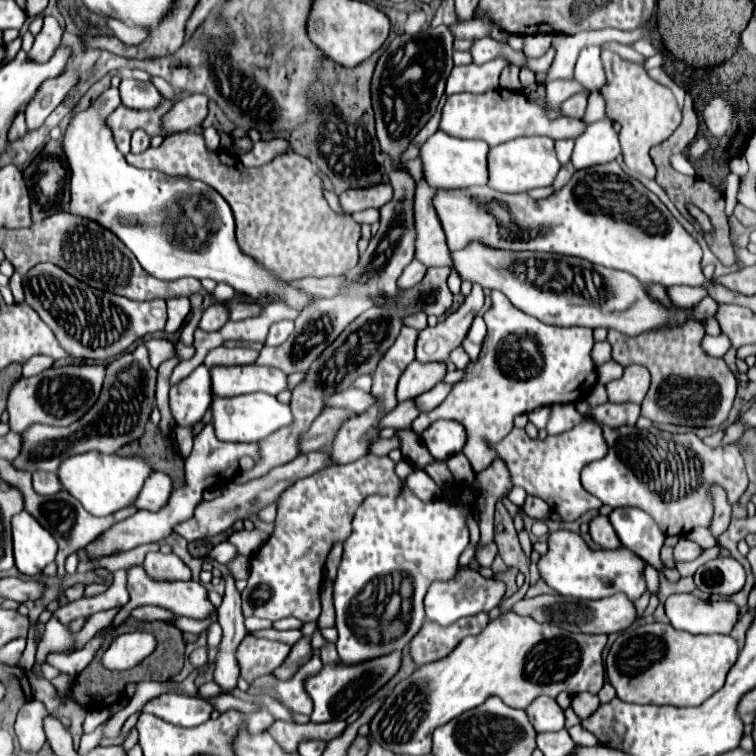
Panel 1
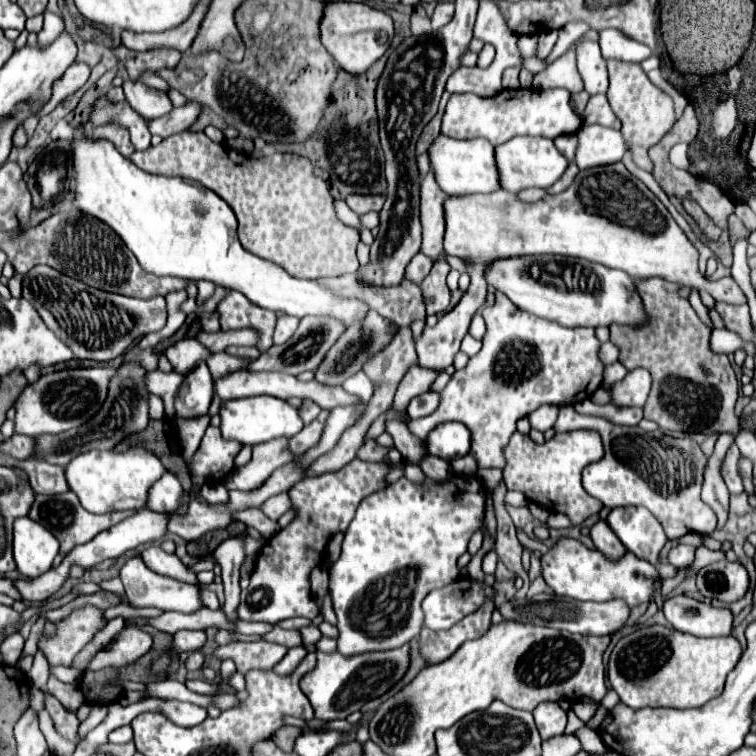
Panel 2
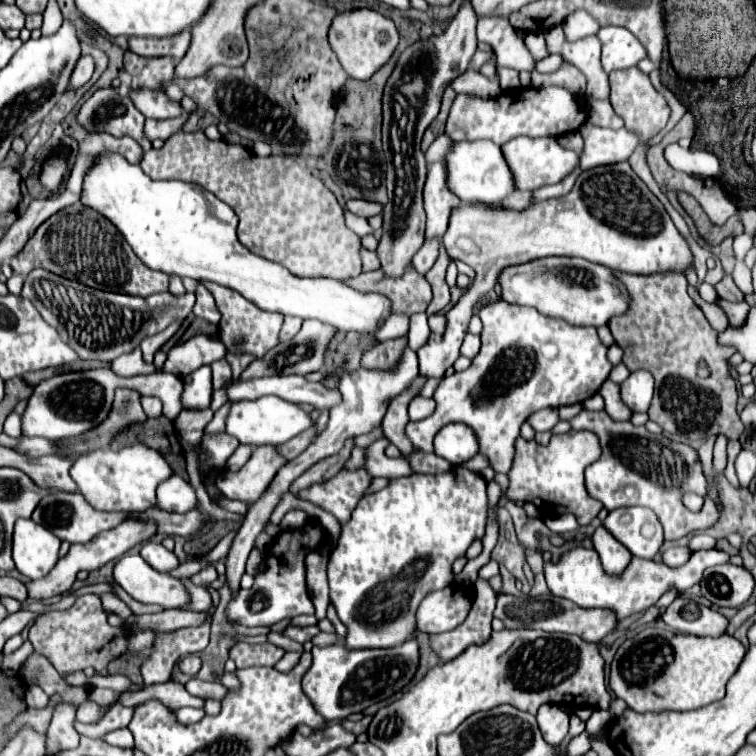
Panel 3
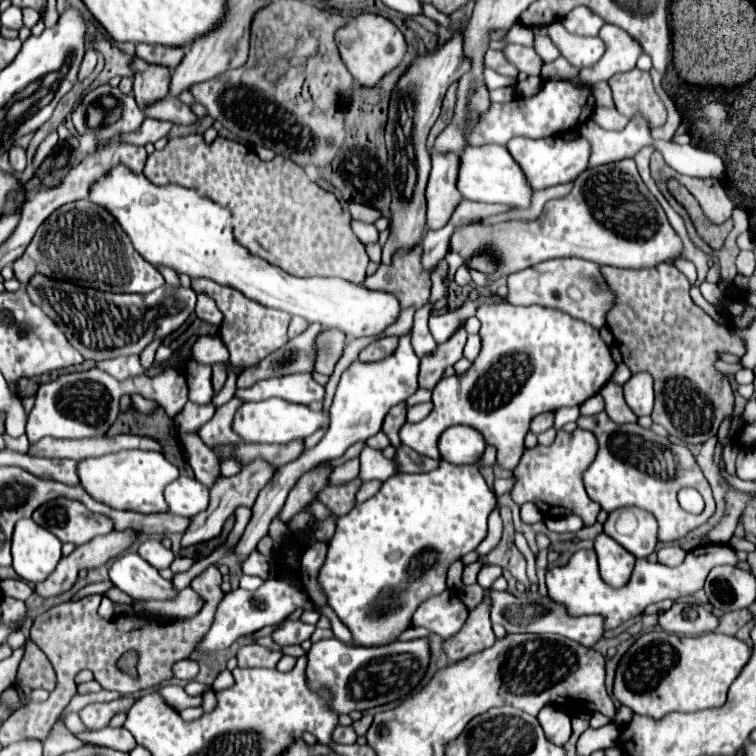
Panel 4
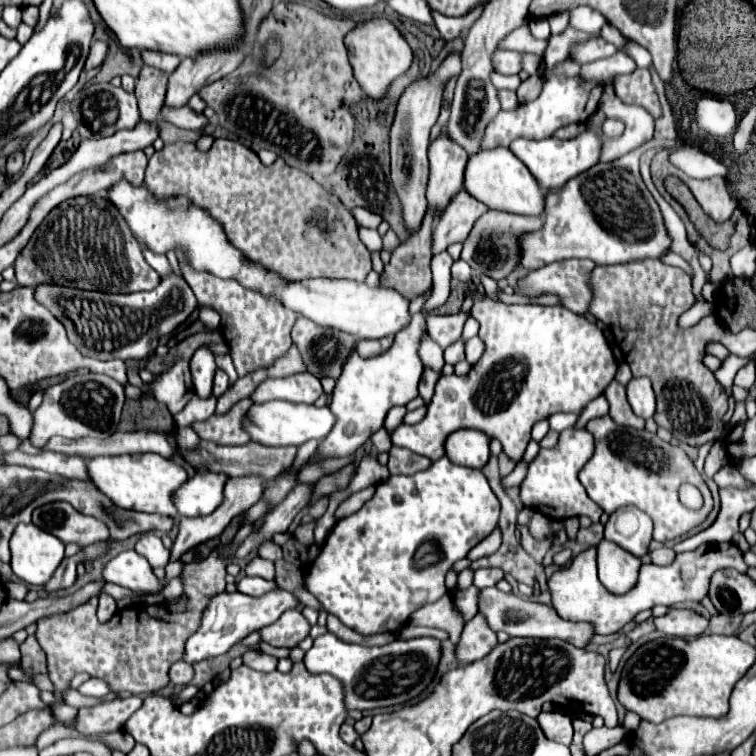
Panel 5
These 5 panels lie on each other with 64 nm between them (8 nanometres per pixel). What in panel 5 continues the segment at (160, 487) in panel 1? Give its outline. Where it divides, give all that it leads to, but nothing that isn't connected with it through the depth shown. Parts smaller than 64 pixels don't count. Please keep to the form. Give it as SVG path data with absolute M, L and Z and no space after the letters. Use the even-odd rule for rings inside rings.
M196 474L188 478L174 498L180 516L206 516L222 502L222 488L228 476L220 474Z

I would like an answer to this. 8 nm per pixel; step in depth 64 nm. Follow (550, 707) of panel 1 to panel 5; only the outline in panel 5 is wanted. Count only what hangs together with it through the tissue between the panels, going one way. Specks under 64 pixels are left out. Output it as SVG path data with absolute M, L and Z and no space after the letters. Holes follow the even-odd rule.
M558 710L540 712L538 722L540 722L540 728L544 730L548 740L570 746L570 742L572 742L572 720L568 714L558 712Z

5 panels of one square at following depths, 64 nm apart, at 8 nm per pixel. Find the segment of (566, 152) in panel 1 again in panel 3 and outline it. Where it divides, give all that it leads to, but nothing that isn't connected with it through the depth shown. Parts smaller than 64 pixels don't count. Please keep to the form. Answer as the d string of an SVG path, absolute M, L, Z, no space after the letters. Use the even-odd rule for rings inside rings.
M572 132L572 134L564 134L560 138L556 138L558 144L562 144L562 148L568 148L568 150L574 150L574 152L580 152L582 150L582 136L578 132Z

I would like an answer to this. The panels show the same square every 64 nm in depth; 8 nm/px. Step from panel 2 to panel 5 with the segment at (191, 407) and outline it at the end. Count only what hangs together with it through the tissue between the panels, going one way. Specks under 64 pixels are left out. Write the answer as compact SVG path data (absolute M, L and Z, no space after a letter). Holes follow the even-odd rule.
M204 348L196 350L190 360L190 372L192 372L196 396L208 398L212 394L212 380L214 380L214 372L216 372L214 356L210 352L206 352Z

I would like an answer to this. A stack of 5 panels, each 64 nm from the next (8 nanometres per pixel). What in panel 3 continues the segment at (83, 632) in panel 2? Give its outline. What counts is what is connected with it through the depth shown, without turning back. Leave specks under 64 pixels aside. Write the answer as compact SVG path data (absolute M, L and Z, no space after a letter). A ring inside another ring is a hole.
M86 594L78 598L68 610L44 614L30 628L30 642L34 644L34 650L48 658L60 674L92 666L96 668L96 674L106 676L108 662L126 648L126 636L126 626L114 628L106 622L106 612L100 608L100 598L96 594Z

